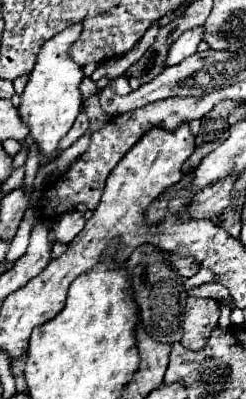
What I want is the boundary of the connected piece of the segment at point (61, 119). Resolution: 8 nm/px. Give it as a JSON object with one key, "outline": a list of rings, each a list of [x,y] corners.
{"outline":[[[81,26],[67,28],[41,46],[35,68],[29,74],[25,92],[21,94],[21,104],[17,108],[19,116],[23,124],[29,128],[29,136],[43,158],[59,152],[59,140],[71,130],[77,114],[81,112],[83,98],[79,94],[79,82],[83,80],[83,70],[67,54],[69,46],[79,38],[79,32]]]}

